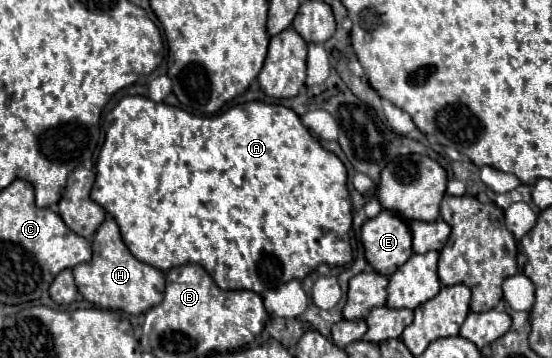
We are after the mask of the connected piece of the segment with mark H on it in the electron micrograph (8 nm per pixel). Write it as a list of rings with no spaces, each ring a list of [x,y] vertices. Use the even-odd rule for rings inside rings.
[[[110,215],[98,227],[94,241],[92,241],[92,249],[94,249],[94,257],[88,263],[80,263],[72,269],[76,287],[86,301],[90,301],[98,307],[104,307],[104,309],[118,309],[118,311],[124,311],[130,315],[146,313],[150,307],[154,307],[154,305],[158,305],[158,301],[162,301],[164,273],[152,265],[138,261],[128,251],[128,247],[122,241],[120,227]]]

